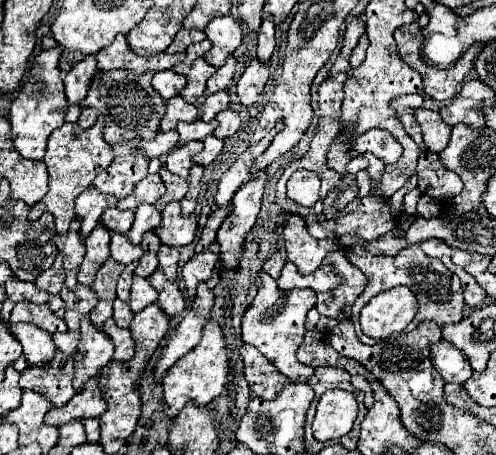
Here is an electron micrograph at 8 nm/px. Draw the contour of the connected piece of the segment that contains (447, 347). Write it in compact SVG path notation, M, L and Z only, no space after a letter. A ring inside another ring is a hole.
M443 339L431 345L431 363L441 373L445 383L463 385L473 373L465 355L453 343L447 343Z

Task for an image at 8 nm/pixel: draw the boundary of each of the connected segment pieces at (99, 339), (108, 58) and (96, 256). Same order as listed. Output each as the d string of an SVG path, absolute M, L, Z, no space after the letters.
M89 317L81 319L81 341L79 341L79 359L75 361L75 379L73 387L81 391L81 385L97 375L103 365L113 359L113 343L107 339L103 329L97 329Z
M117 35L115 41L109 47L103 47L97 55L97 67L103 71L109 69L129 69L133 73L145 73L145 71L165 71L177 65L181 59L185 59L185 53L159 53L155 57L139 57L129 49L127 37Z
M99 223L91 231L91 235L85 239L87 253L85 253L85 259L83 259L83 263L79 267L79 273L77 273L79 283L85 283L85 285L91 285L93 283L93 277L95 277L97 269L109 257L109 237L111 237L111 231L107 231L107 227L103 227Z

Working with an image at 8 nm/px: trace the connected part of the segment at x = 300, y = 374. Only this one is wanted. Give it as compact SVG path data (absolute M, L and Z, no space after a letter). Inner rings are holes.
M261 271L259 273L261 275L261 279L263 279L263 285L259 287L259 291L257 291L257 295L255 295L255 299L253 299L253 303L251 303L251 307L245 311L245 315L243 315L243 341L245 343L249 343L249 345L253 345L253 347L257 347L277 369L279 369L279 373L283 373L285 377L289 377L289 379L309 379L313 373L315 373L315 369L313 367L309 367L309 365L303 365L297 357L295 357L295 351L297 351L297 347L301 345L301 341L303 341L303 335L305 335L305 319L307 319L307 313L309 313L309 309L315 305L315 293L313 291L307 291L307 289L291 289L291 291L279 291L277 289L277 283L275 283L275 279L271 279L271 275L267 275L265 271Z

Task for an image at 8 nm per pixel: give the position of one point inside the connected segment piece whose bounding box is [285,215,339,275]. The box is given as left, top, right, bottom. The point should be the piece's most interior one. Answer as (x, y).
(307, 254)

